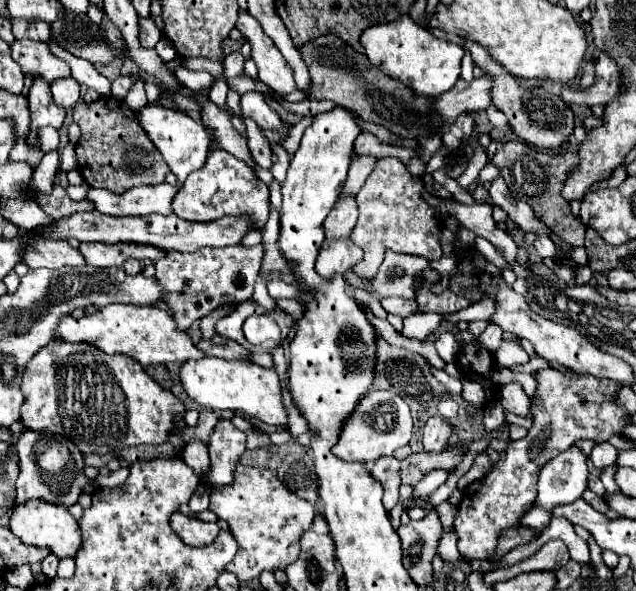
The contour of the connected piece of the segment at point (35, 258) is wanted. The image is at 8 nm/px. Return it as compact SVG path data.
M35 239L31 247L27 247L27 255L23 255L23 263L29 265L29 269L59 269L65 265L85 265L83 255L76 248L71 247L63 239Z

